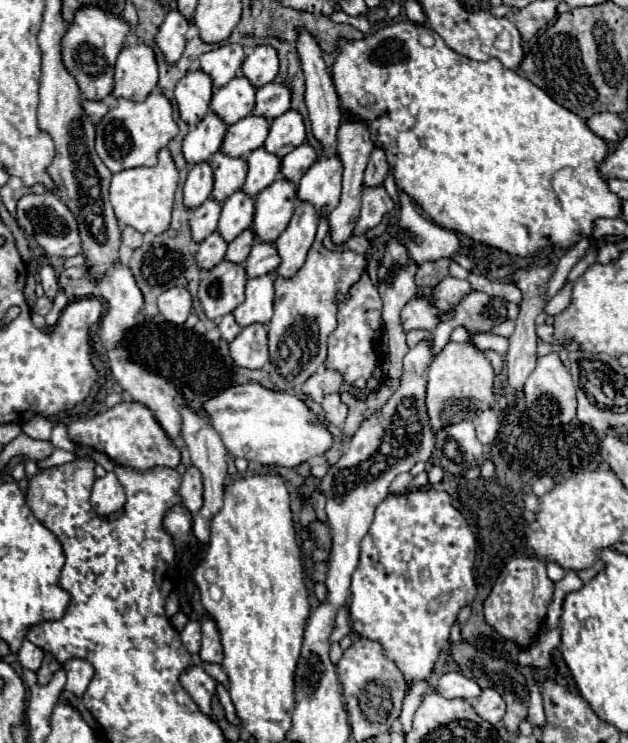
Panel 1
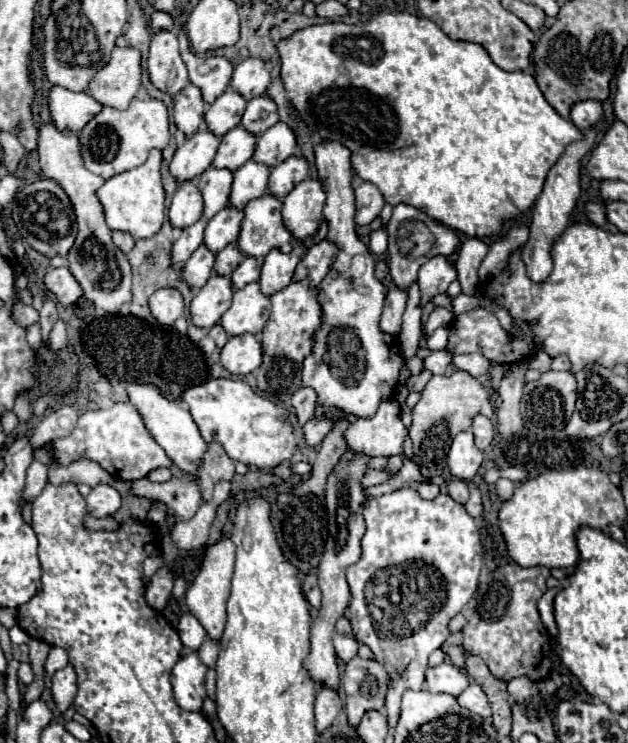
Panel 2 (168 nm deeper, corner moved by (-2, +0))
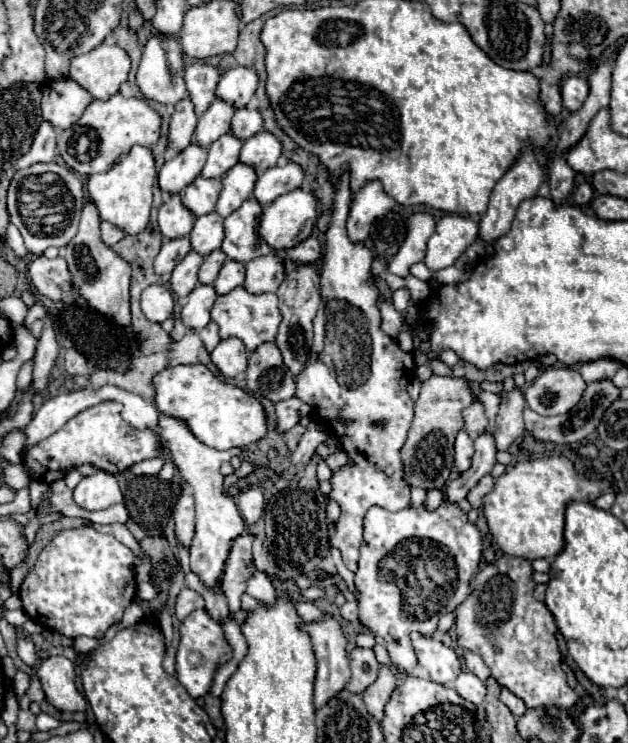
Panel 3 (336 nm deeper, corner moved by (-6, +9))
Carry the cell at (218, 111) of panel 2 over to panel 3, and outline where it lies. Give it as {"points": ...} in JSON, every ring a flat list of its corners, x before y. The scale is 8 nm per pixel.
{"points":[[216,99,198,119,198,127,196,127,198,145,208,147,212,141,228,133,234,113,236,113,234,105,230,105,228,101]]}

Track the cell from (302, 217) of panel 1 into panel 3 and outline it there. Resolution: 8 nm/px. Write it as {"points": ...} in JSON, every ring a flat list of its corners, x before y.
{"points":[[270,253,266,257,256,257,246,263,244,289,254,295,276,291,284,279,284,273,286,273,284,257,276,253]]}

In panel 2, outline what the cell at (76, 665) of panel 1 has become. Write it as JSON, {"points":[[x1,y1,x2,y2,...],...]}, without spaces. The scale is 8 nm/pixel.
{"points":[[72,666,56,670,52,676,52,700,60,712,66,712,76,698,76,672]]}

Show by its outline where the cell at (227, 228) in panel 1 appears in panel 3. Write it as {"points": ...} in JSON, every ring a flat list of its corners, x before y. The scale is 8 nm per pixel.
{"points":[[216,211,198,217,194,229,190,231,190,241,192,249,204,257,216,251,224,241,224,217]]}

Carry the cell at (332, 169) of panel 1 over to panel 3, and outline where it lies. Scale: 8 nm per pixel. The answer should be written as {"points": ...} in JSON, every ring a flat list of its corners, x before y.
{"points":[[294,189,266,205,258,235,272,247,294,247,312,233,318,219,316,195,308,189]]}

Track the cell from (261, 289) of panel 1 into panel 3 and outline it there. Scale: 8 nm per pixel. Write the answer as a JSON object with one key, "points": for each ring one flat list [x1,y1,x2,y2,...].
{"points":[[236,287,230,293,216,299,212,307,212,321,220,325,220,337,240,337,246,345,246,349,254,351,258,345,266,341,274,341,280,325,280,313,278,313,278,297,274,293,262,293,252,295,244,287]]}

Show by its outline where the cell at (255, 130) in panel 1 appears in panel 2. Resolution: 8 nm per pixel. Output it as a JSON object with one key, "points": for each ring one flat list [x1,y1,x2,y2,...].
{"points":[[238,126,220,138,220,146,212,166,228,168,234,172,252,158,254,146,256,146,256,136]]}

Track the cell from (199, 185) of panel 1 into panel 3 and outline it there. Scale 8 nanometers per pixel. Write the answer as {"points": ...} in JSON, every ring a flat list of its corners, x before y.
{"points":[[178,193,170,195,168,201,164,201,158,211,158,225,164,239,188,235,190,229,194,227,194,221,196,221,194,213,190,213,190,209,184,207,182,197]]}

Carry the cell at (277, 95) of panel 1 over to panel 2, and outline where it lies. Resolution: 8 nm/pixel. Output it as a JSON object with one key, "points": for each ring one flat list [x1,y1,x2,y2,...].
{"points":[[260,96,260,98,252,98,246,104,246,110,244,110,240,126,244,130,250,130,250,134,258,136,258,134,264,134,276,122,278,122,276,104,272,100,268,100,268,98]]}

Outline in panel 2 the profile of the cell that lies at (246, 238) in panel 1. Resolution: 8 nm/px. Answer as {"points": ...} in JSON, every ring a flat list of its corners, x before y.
{"points":[[234,244,226,246,222,252,216,254,216,262,214,262,214,270,216,274,222,274,222,276,230,276,232,270,240,264,242,260,242,254,238,252,238,248]]}

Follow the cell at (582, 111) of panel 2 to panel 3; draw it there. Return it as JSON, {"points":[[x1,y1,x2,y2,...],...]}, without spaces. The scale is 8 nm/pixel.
{"points":[[566,77,566,81,562,81,562,99,564,99,564,107,568,111,578,111,584,103,584,99,588,97,588,81,582,77]]}

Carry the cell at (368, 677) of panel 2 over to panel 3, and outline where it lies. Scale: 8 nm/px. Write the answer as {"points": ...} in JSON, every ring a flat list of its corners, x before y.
{"points":[[356,647,356,649,350,653,352,679,350,679,350,683,348,683,348,691,362,695,362,693,378,679,380,667,382,667,382,665,376,661,372,649]]}

